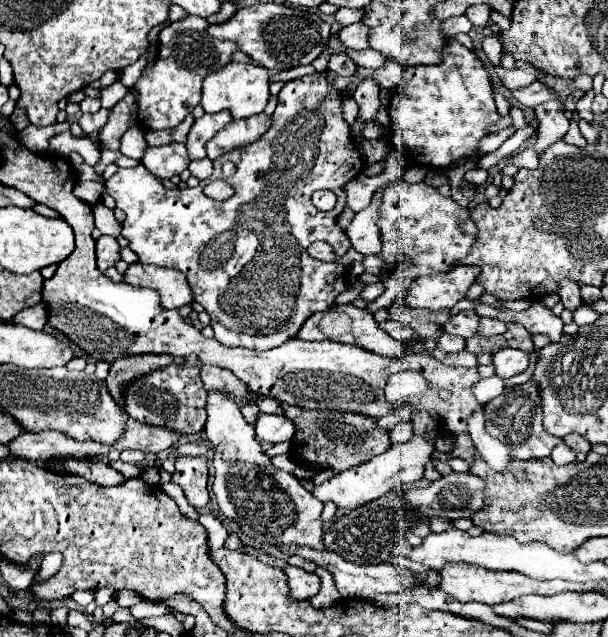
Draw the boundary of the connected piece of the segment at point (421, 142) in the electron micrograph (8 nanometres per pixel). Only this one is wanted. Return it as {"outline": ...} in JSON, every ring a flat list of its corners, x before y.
{"outline":[[448,41,442,47,442,61,438,65,416,65,404,69,402,83,394,93,394,99,388,107,392,117,392,131,404,141,414,159,420,165,432,165,436,169,446,169,458,159,478,159,478,141,486,135,488,125,496,123,500,117,496,113,492,83,488,71,484,69,478,55,458,41]]}

